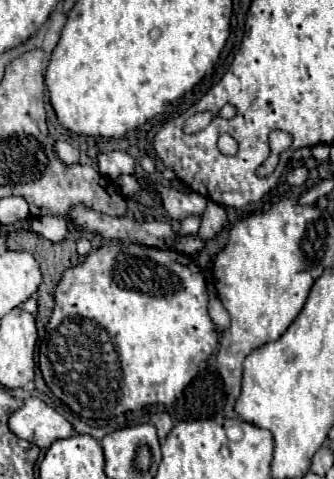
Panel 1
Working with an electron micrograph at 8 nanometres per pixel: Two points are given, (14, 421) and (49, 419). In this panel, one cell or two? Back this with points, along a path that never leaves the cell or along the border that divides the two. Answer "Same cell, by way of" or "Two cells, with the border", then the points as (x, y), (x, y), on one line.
Same cell, by way of (32, 421)

